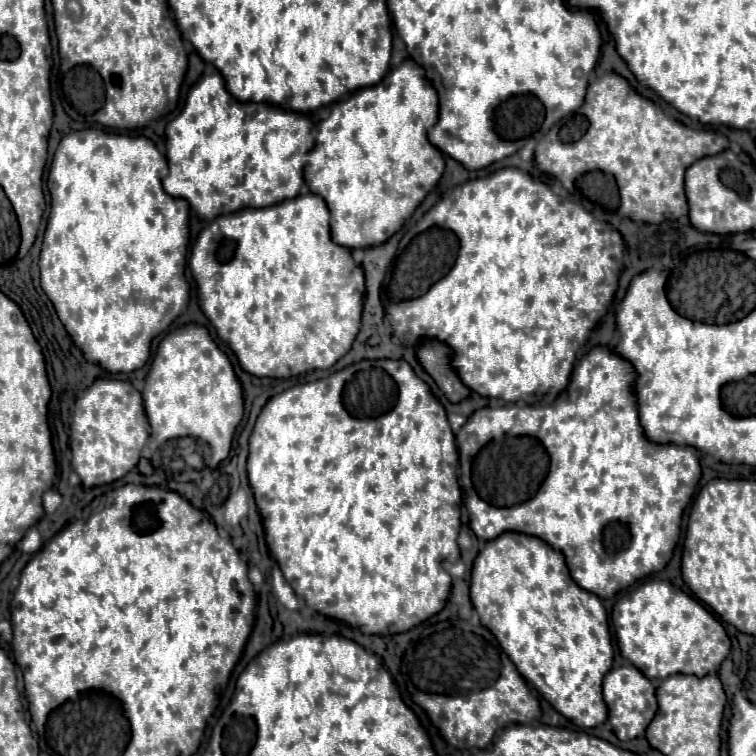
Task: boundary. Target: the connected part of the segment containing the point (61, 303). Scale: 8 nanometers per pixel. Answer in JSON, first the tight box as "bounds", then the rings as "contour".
{"bounds":[38,128,190,374],"contour":[[[100,128],[64,136],[48,172],[52,206],[38,260],[40,284],[84,358],[90,364],[100,364],[110,374],[142,368],[151,356],[154,338],[184,313],[190,298],[184,274],[188,204],[162,190],[162,176],[166,174],[166,158],[148,138],[110,134]]]}

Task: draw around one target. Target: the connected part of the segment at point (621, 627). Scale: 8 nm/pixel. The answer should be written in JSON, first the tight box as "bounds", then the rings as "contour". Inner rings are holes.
{"bounds":[612,580,730,680],"contour":[[[652,580],[624,594],[612,608],[612,624],[620,654],[646,678],[662,680],[672,674],[706,676],[730,652],[730,638],[722,624],[692,596],[664,580]]]}

